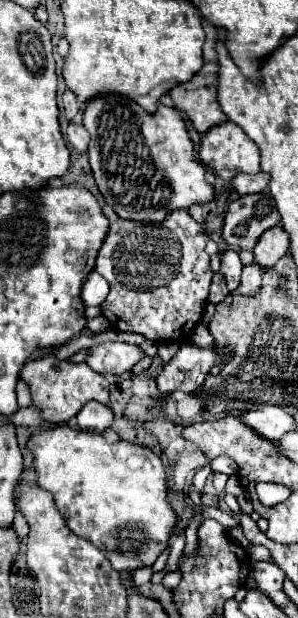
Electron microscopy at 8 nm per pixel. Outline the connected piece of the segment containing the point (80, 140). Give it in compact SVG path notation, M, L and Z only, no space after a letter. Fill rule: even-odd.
M70 124L70 126L68 126L68 132L66 132L66 138L68 138L70 146L72 146L76 152L84 154L84 152L88 150L90 134L86 132L84 126L74 126L74 124Z

